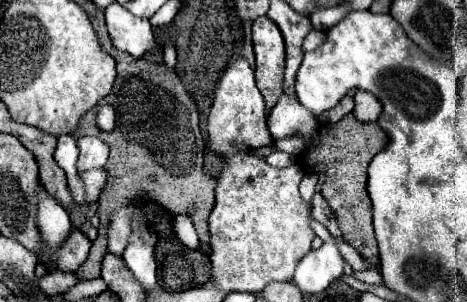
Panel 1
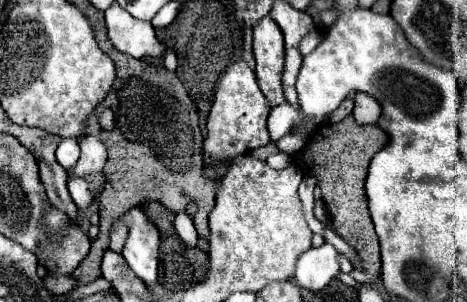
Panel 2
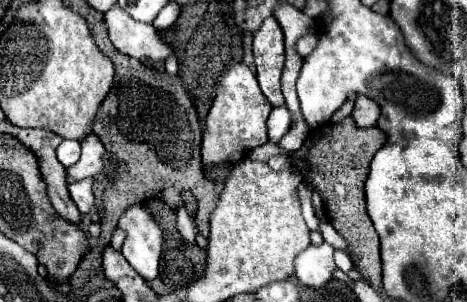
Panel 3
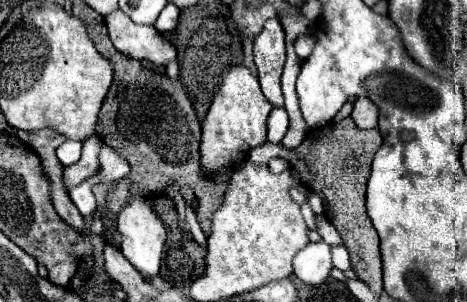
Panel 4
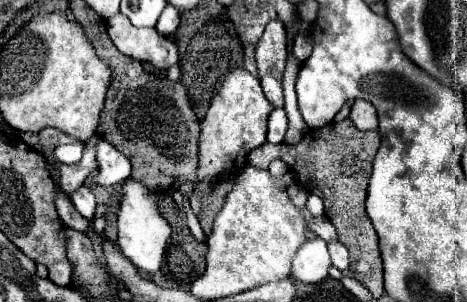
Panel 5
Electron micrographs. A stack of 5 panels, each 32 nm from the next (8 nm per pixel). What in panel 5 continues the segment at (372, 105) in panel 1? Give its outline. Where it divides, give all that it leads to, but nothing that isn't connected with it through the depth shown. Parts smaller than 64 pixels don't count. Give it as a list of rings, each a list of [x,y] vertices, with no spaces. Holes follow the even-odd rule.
[[[356,100],[352,104],[352,112],[350,112],[350,120],[354,122],[354,126],[358,130],[376,130],[378,128],[378,114],[376,108],[372,104],[368,104],[366,100]]]

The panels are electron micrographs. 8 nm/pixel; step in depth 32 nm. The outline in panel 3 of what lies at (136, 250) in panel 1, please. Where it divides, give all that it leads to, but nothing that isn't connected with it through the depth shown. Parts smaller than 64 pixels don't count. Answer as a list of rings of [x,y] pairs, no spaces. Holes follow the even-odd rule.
[[[142,202],[128,206],[122,212],[118,226],[126,232],[120,252],[144,280],[152,282],[158,276],[164,230]]]

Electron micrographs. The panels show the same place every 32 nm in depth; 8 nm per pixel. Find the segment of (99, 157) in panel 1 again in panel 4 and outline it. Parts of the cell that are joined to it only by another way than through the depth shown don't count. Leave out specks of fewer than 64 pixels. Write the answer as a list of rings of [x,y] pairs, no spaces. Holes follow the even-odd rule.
[[[92,136],[84,142],[84,148],[82,148],[82,158],[72,164],[72,166],[66,166],[64,172],[62,172],[62,178],[64,178],[64,188],[70,190],[74,188],[76,184],[84,182],[86,178],[90,178],[92,174],[96,174],[100,170],[100,162],[98,162],[98,152],[100,152],[100,140],[98,136]]]

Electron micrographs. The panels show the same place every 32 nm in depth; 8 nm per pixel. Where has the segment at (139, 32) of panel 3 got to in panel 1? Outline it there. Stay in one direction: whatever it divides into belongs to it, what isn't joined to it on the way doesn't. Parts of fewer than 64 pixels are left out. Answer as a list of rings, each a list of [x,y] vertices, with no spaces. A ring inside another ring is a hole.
[[[116,2],[106,8],[106,26],[112,44],[134,58],[142,58],[146,52],[158,48],[150,22],[132,16],[132,12],[128,12]]]

